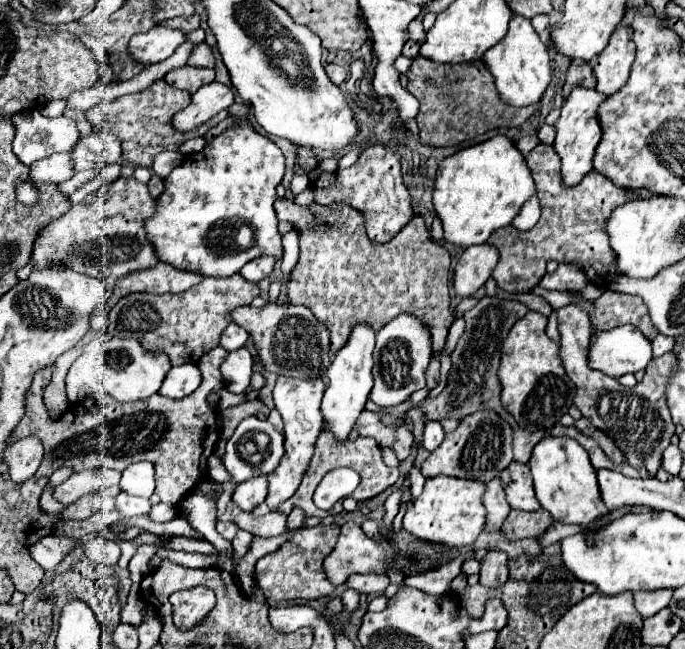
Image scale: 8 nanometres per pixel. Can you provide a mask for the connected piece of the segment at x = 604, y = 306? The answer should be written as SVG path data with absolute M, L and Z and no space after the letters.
M605 290L605 294L593 302L591 324L597 332L611 330L621 324L633 324L635 328L641 330L641 334L647 340L653 340L659 334L649 318L645 302L639 296L629 296L609 290Z

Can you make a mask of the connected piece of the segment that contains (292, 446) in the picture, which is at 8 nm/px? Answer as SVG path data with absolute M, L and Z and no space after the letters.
M279 376L277 386L273 390L273 402L275 408L279 410L283 418L283 434L285 434L285 454L281 458L281 464L267 476L269 482L269 494L267 494L267 506L275 510L281 502L291 498L295 490L301 484L301 478L305 470L309 468L311 456L313 456L313 446L317 442L317 436L323 430L323 416L319 410L321 396L325 392L325 382L321 378L309 378L309 380L297 380L297 378L285 378Z

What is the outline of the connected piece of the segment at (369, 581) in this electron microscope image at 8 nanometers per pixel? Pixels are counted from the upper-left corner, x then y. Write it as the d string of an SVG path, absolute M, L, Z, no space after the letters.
M353 574L347 580L349 588L365 594L383 594L387 584L389 584L387 574Z

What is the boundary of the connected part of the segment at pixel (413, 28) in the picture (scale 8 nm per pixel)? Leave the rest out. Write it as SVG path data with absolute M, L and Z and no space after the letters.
M423 6L421 8L421 14L409 24L409 36L411 36L411 40L423 40L425 38L425 30L423 30L423 18L425 18L425 14L427 14L429 10L427 10L427 6Z

